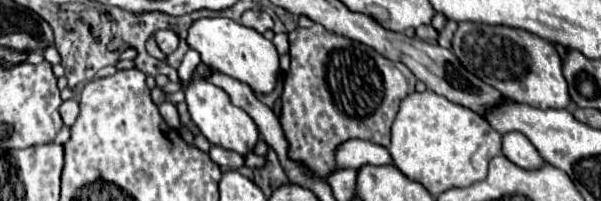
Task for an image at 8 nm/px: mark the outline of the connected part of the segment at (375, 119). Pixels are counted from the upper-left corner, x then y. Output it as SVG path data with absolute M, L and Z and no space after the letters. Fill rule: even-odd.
M321 24L295 28L289 34L291 68L285 74L281 114L277 116L289 142L287 156L307 166L315 178L327 178L339 170L335 152L339 144L359 138L379 146L391 144L391 126L403 98L415 92L417 78L401 64L383 58L373 48L329 32Z

